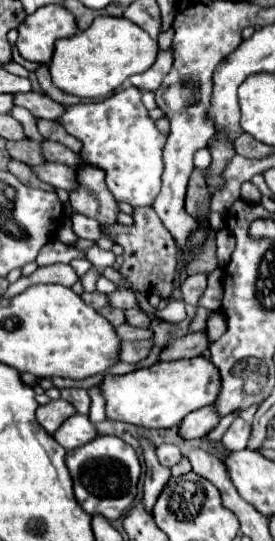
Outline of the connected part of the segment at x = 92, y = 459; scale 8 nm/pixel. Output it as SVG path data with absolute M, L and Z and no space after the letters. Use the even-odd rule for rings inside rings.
M97 436L85 446L69 450L65 456L65 464L73 476L75 498L85 512L103 514L107 520L113 522L133 506L141 466L135 450L129 444L125 444L121 438Z

